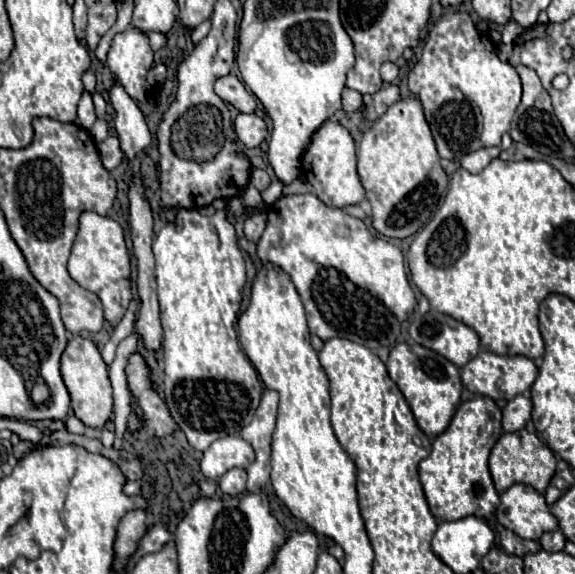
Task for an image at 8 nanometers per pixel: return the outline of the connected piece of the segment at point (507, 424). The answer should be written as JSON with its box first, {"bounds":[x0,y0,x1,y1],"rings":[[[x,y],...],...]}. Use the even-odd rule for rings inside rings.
{"bounds":[503,394,531,432],"rings":[[[523,394],[515,396],[503,408],[503,432],[517,432],[525,428],[529,418],[531,418],[531,400]]]}

